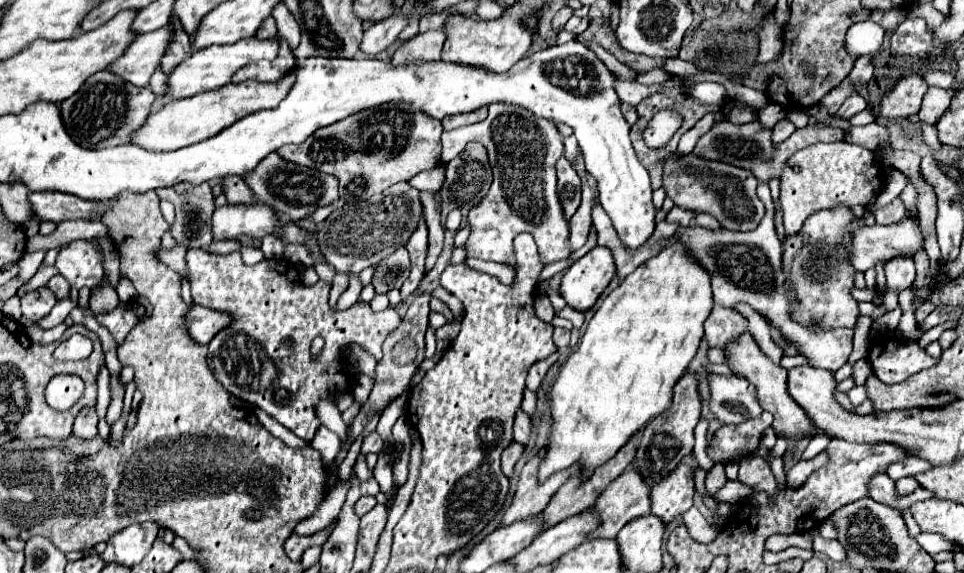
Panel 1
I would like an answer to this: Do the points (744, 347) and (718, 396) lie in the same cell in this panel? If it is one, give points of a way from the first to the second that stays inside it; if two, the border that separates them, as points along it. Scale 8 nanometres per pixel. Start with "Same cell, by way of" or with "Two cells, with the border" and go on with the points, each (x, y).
Two cells, with the border (732, 374), (737, 377), (744, 377), (744, 380), (749, 381), (749, 383), (755, 386), (755, 397), (762, 411)

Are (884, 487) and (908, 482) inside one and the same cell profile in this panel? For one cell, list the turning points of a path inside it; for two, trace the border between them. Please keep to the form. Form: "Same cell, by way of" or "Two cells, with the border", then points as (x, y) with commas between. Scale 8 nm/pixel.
Two cells, with the border (895, 482), (896, 494), (901, 497), (910, 495), (911, 493), (915, 492), (919, 487), (921, 487)

